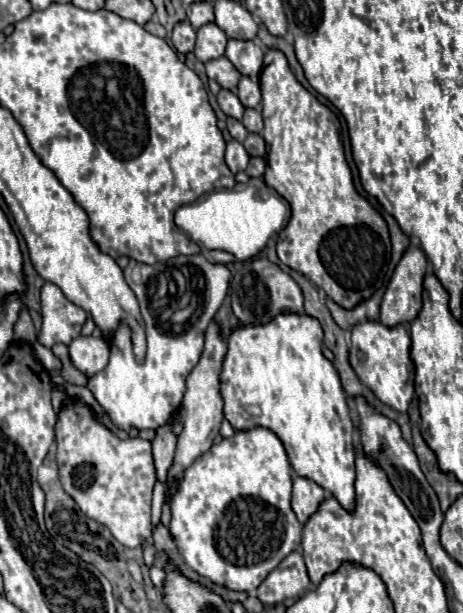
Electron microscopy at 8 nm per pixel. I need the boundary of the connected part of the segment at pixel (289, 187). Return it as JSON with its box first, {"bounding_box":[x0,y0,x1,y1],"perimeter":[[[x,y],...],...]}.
{"bounding_box":[260,49,390,309],"perimeter":[[[268,49],[264,55],[264,69],[260,73],[262,89],[262,137],[268,145],[266,153],[266,185],[274,187],[292,209],[288,225],[278,235],[278,257],[284,265],[304,273],[314,285],[322,287],[330,299],[350,309],[368,299],[378,285],[386,281],[386,267],[390,261],[390,235],[384,217],[356,191],[352,171],[344,157],[344,147],[336,129],[336,115],[322,105],[308,89],[304,89],[288,67],[286,55],[278,49]]]}

